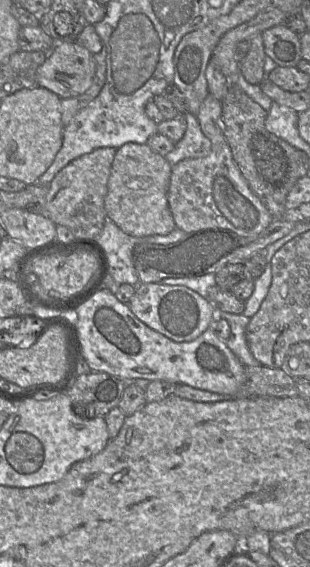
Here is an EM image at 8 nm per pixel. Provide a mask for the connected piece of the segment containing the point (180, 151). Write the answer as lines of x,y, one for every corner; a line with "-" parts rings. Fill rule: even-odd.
189,112
183,115
187,122
185,133
165,156
171,166
183,159
206,157
211,152
211,141
202,132
197,117

